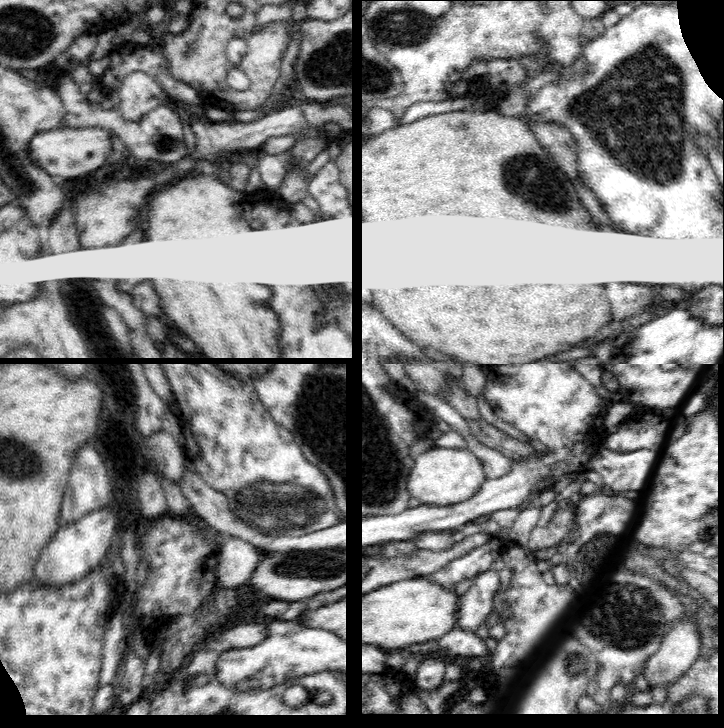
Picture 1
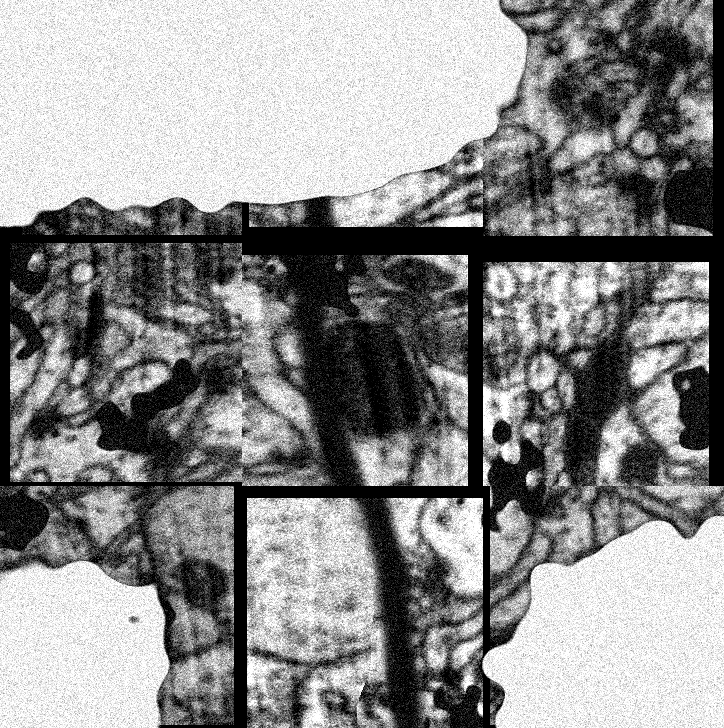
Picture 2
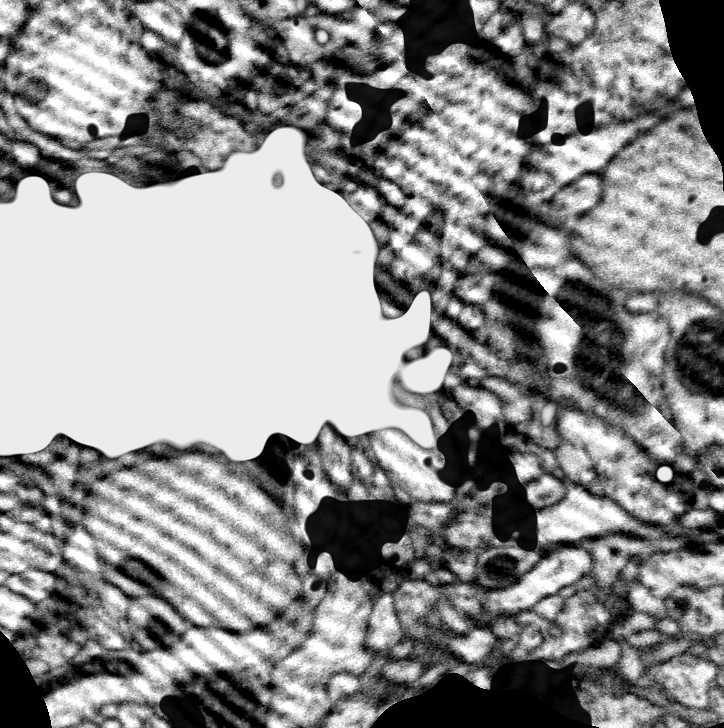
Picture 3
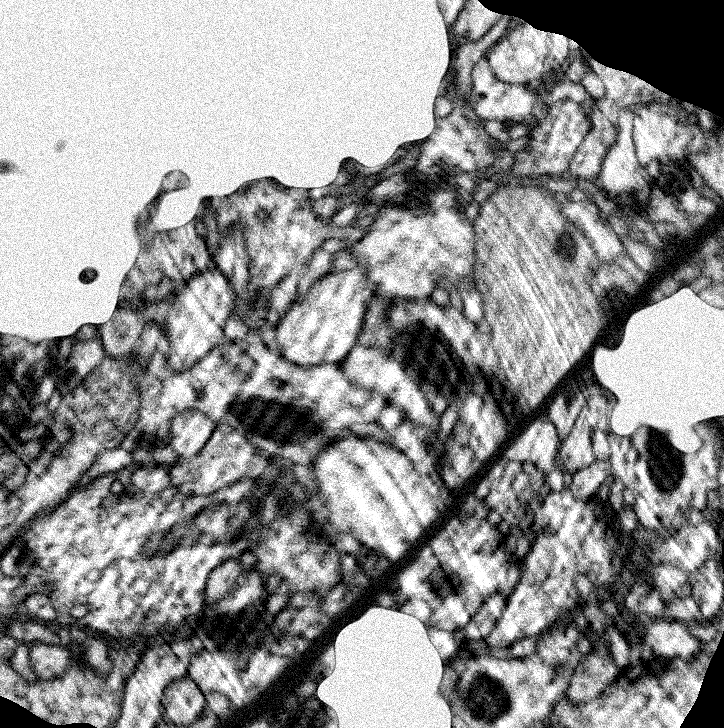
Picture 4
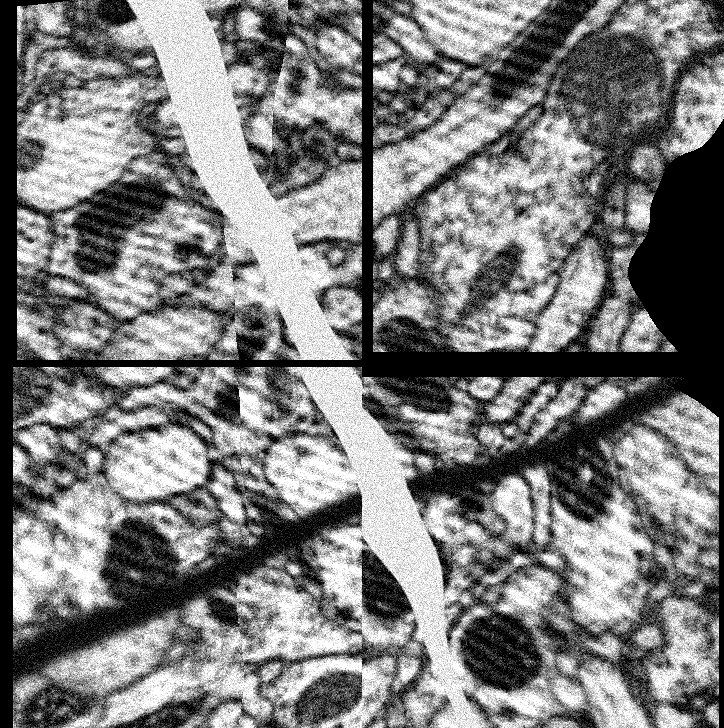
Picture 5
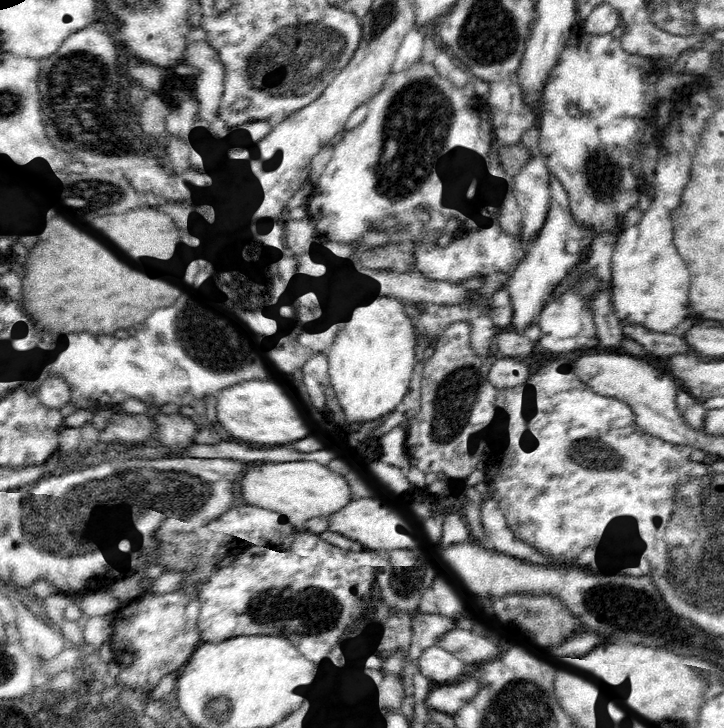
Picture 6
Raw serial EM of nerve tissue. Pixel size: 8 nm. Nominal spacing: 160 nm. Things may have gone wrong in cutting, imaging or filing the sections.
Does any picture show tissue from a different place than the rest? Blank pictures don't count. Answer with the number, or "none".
none

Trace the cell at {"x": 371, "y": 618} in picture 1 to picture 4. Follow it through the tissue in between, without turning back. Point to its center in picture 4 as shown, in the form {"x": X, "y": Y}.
{"x": 197, "y": 321}

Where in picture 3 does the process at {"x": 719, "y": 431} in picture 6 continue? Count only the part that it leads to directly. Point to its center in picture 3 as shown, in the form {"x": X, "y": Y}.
{"x": 565, "y": 32}

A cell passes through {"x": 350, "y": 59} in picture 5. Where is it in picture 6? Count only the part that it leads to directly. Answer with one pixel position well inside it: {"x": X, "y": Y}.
{"x": 440, "y": 665}

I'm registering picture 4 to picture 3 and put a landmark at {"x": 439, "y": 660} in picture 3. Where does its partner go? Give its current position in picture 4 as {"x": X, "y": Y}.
{"x": 595, "y": 551}

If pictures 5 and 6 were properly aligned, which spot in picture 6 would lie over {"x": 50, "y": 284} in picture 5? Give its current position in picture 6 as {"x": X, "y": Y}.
{"x": 204, "y": 564}

